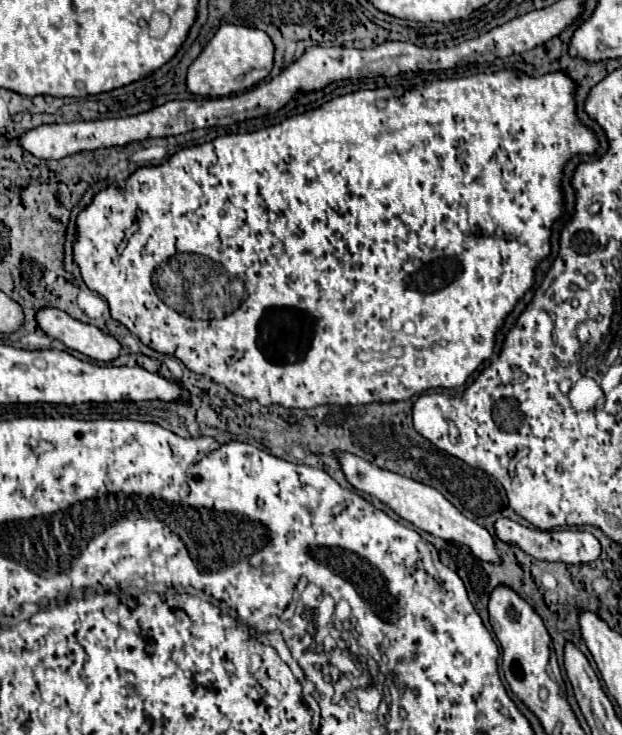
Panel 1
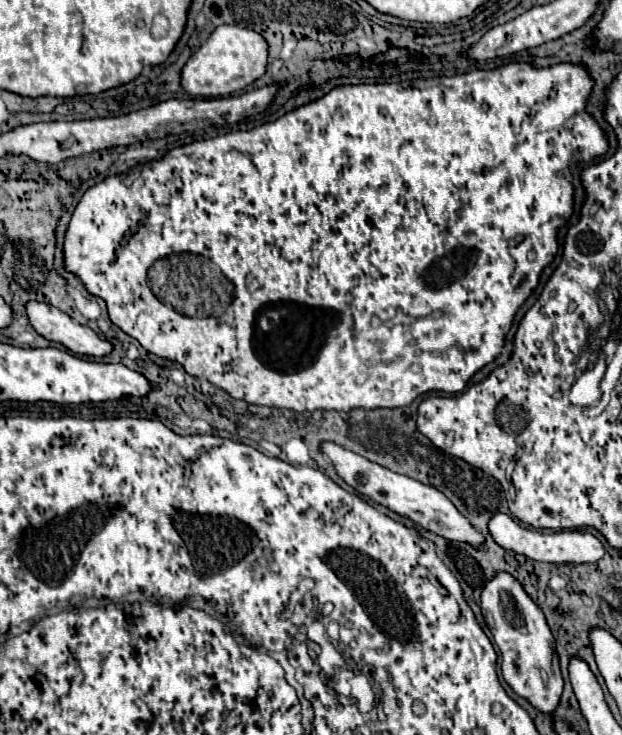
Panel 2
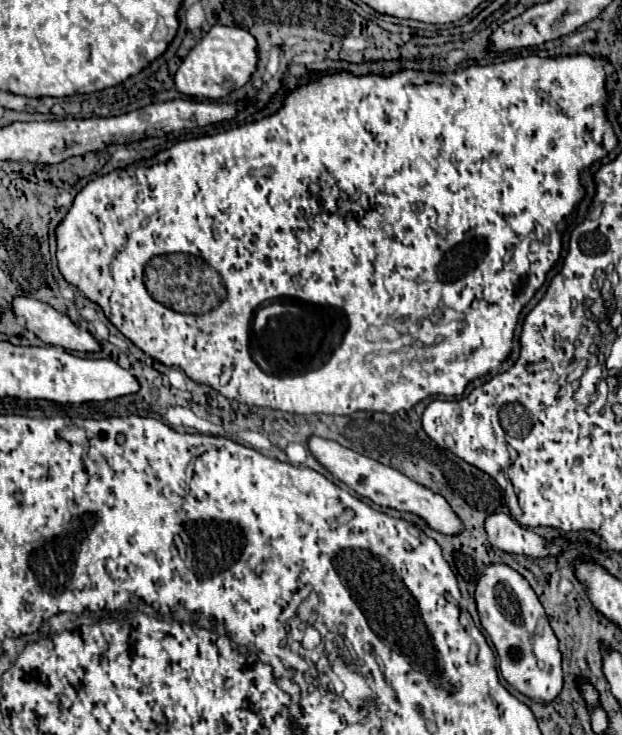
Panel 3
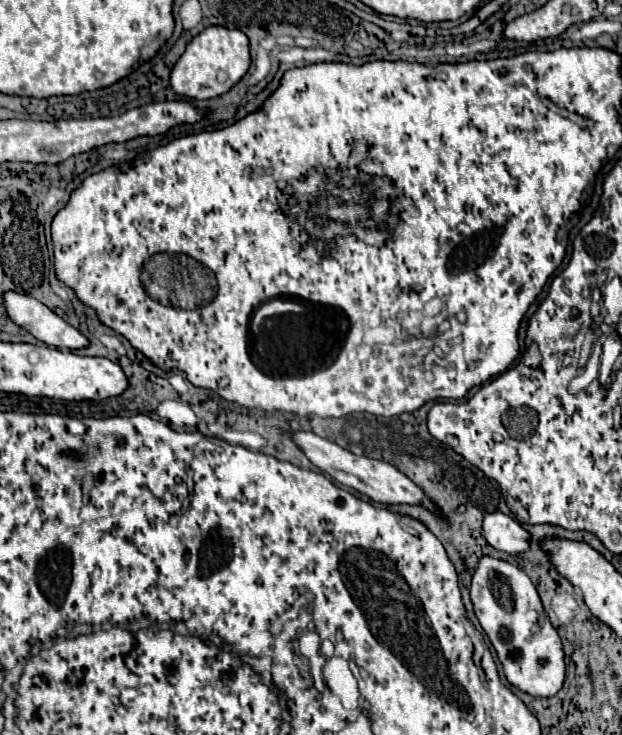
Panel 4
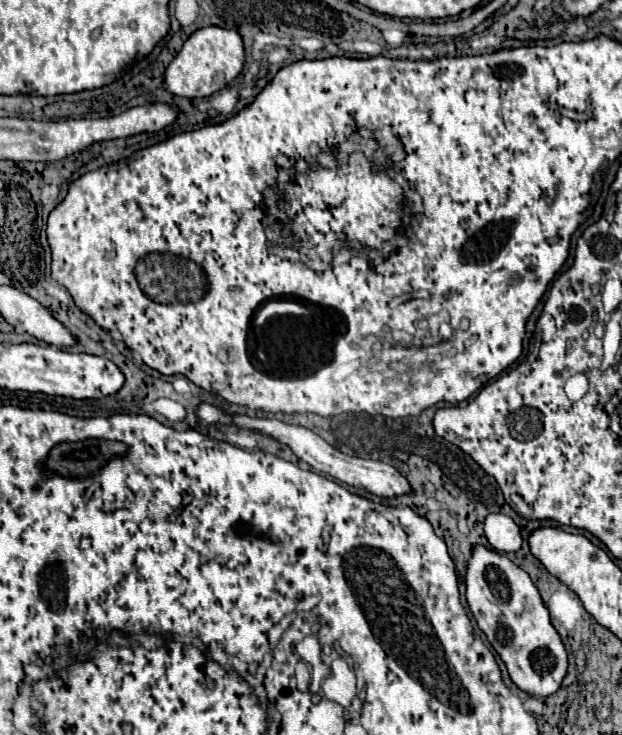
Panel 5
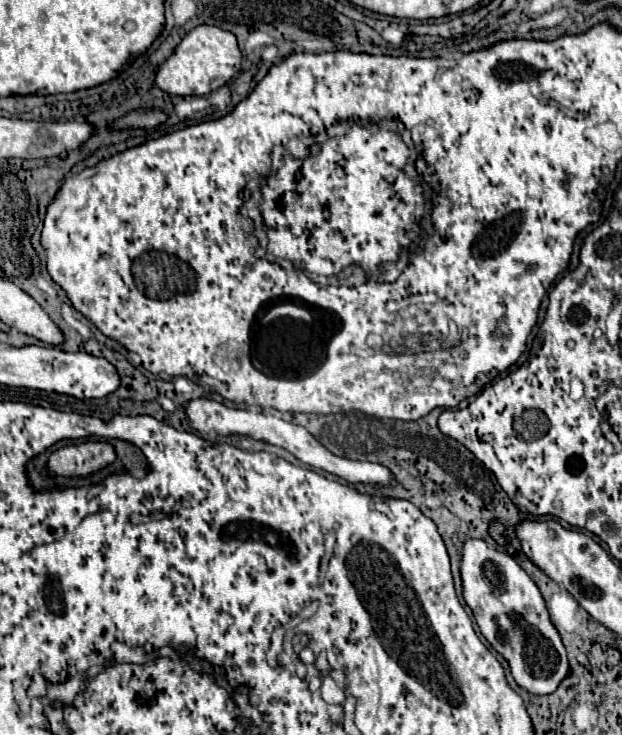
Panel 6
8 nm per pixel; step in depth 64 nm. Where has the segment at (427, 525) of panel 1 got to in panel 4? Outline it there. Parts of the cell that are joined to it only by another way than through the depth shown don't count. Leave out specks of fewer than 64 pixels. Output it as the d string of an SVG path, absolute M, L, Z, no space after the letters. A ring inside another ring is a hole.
M296 430L296 432L290 434L290 438L316 468L326 472L336 482L366 494L374 502L380 502L380 504L402 504L402 502L406 502L406 504L424 504L426 502L424 492L412 480L408 480L408 476L404 476L398 468L394 468L392 464L386 464L382 460L372 460L372 458L366 458L366 456L356 456L356 454L340 448L338 444L334 444L326 438L320 438L314 432Z

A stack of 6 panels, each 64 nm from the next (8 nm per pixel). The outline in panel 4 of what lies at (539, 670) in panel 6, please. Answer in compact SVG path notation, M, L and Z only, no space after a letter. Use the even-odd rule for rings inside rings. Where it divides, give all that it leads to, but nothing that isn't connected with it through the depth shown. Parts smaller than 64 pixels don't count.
M492 556L478 560L476 572L472 574L470 600L474 614L488 634L508 682L526 694L548 698L562 688L564 682L564 650L558 632L548 620L542 608L540 596L532 580L514 564Z

